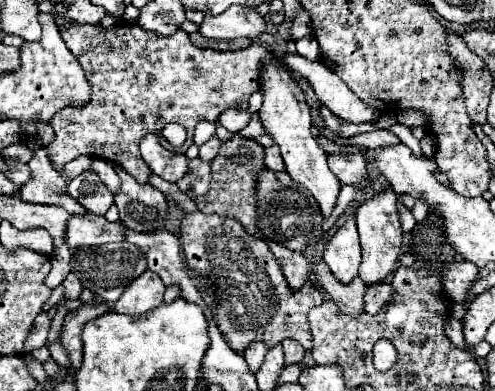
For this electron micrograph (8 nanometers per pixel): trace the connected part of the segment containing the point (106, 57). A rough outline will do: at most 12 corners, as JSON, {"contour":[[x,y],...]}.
{"contour":[[56,24],[92,102],[52,116],[50,162],[86,154],[152,176],[138,148],[258,90],[260,44],[184,30]]}

